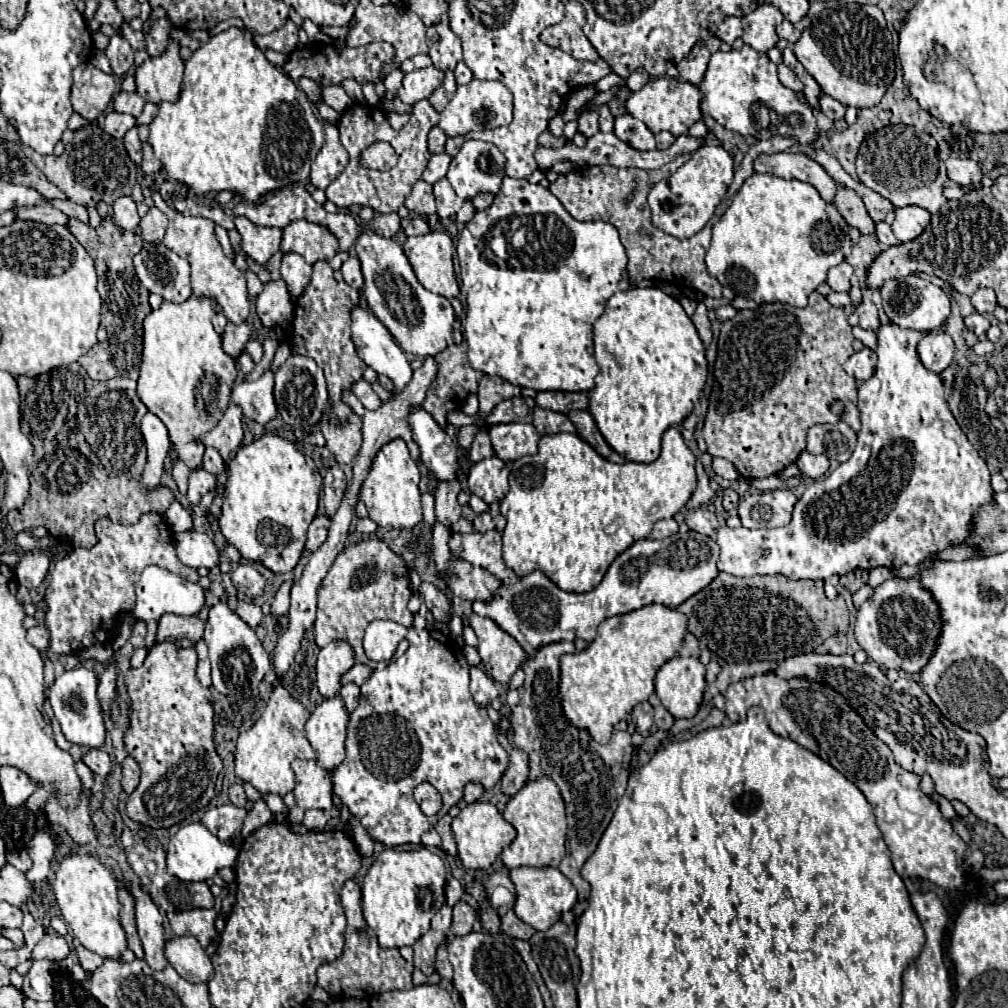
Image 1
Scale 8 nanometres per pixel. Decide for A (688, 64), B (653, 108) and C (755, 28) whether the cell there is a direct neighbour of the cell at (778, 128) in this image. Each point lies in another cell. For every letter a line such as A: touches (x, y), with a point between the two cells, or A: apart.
A: touches (708, 62)
B: touches (700, 100)
C: touches (754, 48)

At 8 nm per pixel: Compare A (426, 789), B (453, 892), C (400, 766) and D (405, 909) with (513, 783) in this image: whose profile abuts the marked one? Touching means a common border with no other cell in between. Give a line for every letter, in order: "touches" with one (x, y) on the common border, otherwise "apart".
A: apart
B: apart
C: touches (506, 753)
D: apart

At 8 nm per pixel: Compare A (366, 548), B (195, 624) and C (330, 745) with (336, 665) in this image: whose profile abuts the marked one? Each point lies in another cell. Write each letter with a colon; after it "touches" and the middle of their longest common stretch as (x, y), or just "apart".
A: touches (343, 640)
B: apart
C: touches (332, 696)

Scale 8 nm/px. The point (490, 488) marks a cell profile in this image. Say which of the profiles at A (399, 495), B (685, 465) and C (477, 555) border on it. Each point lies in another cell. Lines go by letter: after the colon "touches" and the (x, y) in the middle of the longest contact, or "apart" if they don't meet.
A: apart
B: touches (507, 482)
C: apart

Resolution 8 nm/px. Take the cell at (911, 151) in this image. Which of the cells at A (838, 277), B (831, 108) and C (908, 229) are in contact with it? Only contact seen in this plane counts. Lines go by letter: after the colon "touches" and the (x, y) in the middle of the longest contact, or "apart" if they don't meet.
A: apart
B: apart
C: touches (914, 205)

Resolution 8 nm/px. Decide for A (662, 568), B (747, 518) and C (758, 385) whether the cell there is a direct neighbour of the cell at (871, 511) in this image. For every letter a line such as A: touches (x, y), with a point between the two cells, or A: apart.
A: touches (719, 554)
B: touches (776, 526)
C: touches (858, 408)

